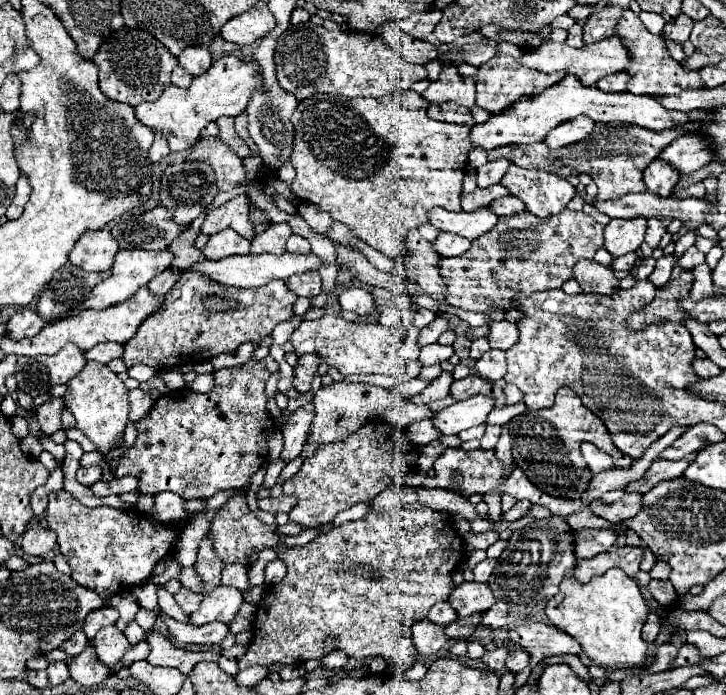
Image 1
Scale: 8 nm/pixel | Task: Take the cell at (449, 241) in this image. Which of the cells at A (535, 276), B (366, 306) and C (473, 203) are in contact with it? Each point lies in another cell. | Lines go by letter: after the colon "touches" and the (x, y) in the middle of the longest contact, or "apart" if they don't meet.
A: touches (459, 255)
B: apart
C: apart

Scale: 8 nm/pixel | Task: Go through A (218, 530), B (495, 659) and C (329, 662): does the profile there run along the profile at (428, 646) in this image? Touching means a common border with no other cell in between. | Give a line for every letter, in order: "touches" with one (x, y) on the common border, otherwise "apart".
A: touches (412, 638)
B: apart
C: apart

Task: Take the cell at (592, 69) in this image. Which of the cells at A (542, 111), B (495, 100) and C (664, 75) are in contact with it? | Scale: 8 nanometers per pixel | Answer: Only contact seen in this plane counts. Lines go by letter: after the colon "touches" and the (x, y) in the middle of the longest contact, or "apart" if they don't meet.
A: touches (578, 81)
B: touches (537, 69)
C: touches (626, 50)

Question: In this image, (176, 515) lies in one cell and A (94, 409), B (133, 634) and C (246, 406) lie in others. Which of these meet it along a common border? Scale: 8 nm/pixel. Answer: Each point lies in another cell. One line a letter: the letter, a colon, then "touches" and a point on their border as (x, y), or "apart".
A: apart
B: apart
C: touches (171, 492)

